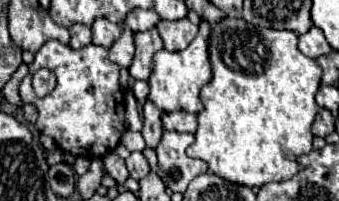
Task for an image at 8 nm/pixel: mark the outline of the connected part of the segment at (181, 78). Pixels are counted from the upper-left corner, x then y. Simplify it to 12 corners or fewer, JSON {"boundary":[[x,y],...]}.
{"boundary":[[200,19],[184,51],[154,55],[148,99],[160,111],[200,113],[212,77]]}

